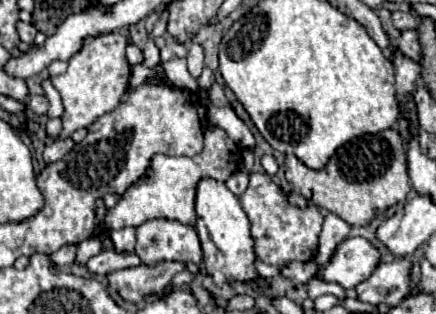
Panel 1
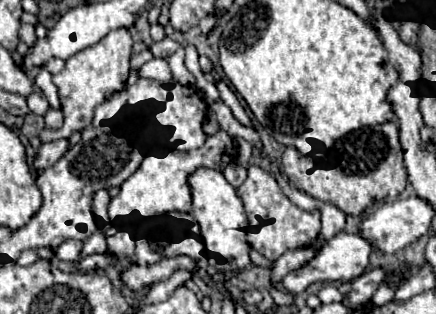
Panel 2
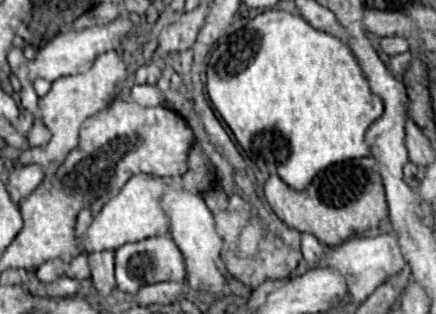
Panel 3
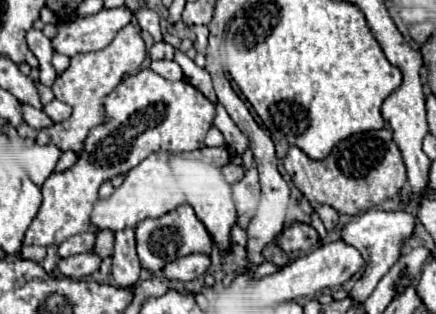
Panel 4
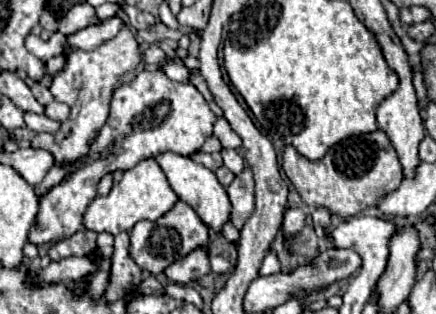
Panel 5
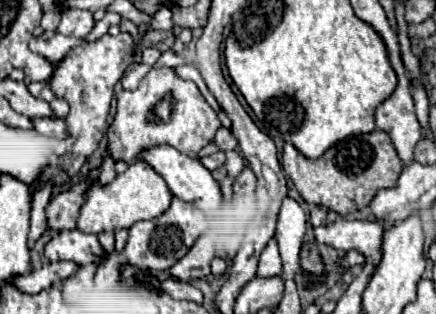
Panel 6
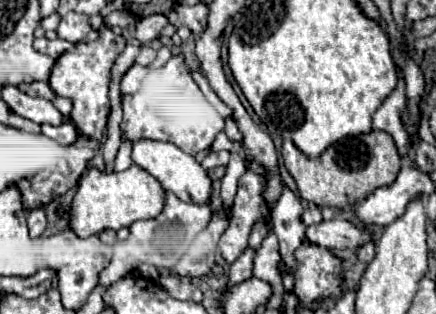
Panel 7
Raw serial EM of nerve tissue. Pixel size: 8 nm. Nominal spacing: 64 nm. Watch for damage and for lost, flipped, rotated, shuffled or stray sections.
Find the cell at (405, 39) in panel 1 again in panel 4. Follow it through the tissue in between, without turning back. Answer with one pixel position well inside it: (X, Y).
(421, 33)

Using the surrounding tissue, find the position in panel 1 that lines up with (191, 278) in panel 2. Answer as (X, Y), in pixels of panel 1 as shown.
(190, 283)

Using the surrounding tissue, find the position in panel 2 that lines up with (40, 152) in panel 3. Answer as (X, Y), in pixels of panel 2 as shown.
(56, 130)

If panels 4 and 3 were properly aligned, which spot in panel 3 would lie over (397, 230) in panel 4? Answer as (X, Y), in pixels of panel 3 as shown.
(375, 259)

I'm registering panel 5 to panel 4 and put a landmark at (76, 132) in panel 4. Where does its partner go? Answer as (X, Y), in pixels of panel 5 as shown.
(73, 135)

